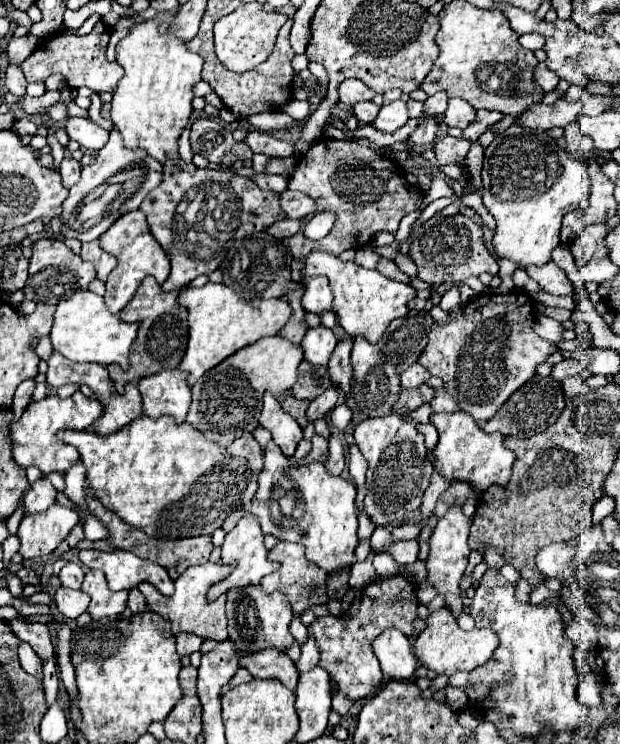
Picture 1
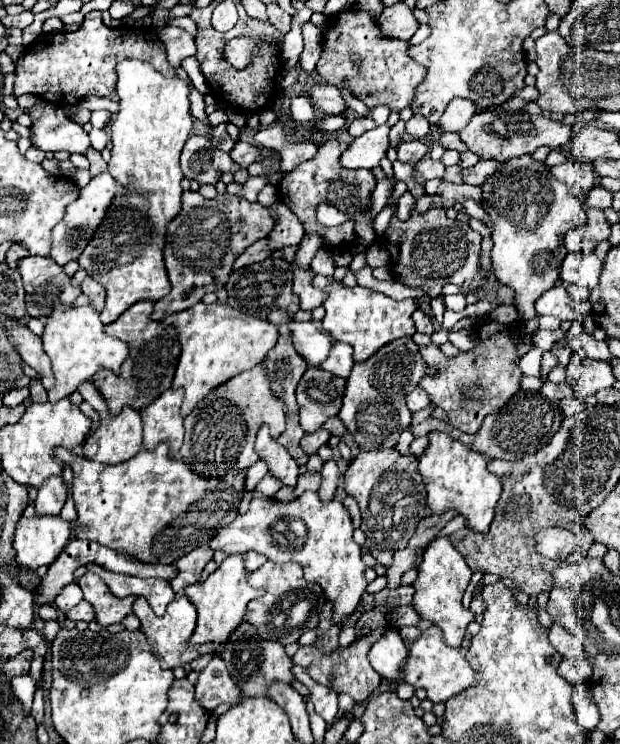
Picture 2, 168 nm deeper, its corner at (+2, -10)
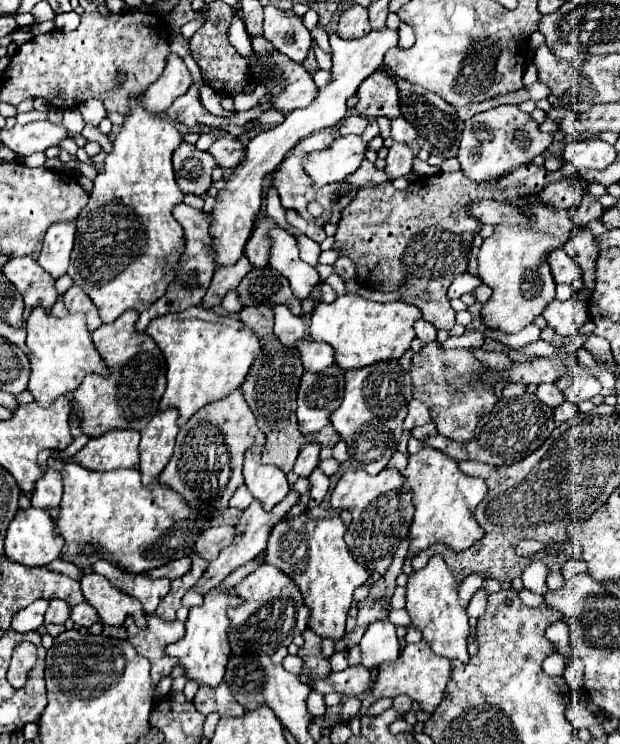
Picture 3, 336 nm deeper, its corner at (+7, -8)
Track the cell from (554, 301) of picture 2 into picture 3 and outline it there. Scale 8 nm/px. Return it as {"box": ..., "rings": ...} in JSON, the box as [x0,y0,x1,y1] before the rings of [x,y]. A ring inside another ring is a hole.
{"box":[543,300,589,338],"rings":[[[553,300],[551,304],[547,304],[543,318],[547,320],[547,326],[555,330],[555,334],[563,336],[563,338],[571,338],[577,336],[581,326],[589,322],[589,312],[587,306],[581,304],[579,300]]]}

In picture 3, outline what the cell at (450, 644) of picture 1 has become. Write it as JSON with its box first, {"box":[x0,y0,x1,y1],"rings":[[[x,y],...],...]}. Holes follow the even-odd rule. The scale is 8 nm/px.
{"box":[371,640,451,712],"rings":[[[423,640],[417,644],[407,644],[395,662],[387,662],[377,668],[377,680],[373,684],[371,696],[379,700],[379,698],[395,698],[405,694],[413,702],[419,702],[423,712],[435,712],[435,708],[441,702],[443,690],[449,682],[449,672],[451,672],[451,660],[433,654]]]}

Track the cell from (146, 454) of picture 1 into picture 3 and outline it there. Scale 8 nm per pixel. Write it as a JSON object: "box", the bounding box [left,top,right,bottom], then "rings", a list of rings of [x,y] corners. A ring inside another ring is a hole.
{"box":[49,458,203,574],"rings":[[[49,458],[49,466],[61,472],[65,488],[55,520],[55,534],[65,540],[61,560],[87,568],[97,560],[97,554],[85,556],[83,546],[93,544],[101,548],[99,558],[109,560],[123,572],[143,574],[191,554],[203,522],[191,520],[187,502],[175,490],[157,480],[143,486],[137,468],[91,472],[77,462],[57,462],[53,458]]]}

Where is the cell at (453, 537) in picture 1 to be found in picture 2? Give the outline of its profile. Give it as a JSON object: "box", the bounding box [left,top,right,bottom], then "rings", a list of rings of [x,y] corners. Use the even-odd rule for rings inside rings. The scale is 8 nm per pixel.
{"box":[412,536,474,648],"rings":[[[438,536],[424,550],[424,560],[418,566],[418,578],[412,584],[416,590],[414,600],[412,600],[414,610],[422,618],[426,618],[432,624],[436,624],[438,628],[442,628],[444,642],[448,646],[454,646],[454,648],[460,646],[464,632],[466,632],[466,626],[474,620],[474,614],[470,610],[464,610],[464,606],[462,606],[462,596],[466,592],[470,578],[472,578],[472,570],[466,564],[466,560],[454,550],[450,536]]]}

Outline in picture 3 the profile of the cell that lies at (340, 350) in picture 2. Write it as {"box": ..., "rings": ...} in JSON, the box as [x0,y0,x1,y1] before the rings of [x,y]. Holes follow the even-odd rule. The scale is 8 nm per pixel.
{"box":[295,340,335,372],"rings":[[[301,340],[299,344],[295,344],[295,348],[299,350],[299,356],[303,360],[303,368],[307,372],[321,372],[335,362],[333,360],[333,348],[325,342]]]}

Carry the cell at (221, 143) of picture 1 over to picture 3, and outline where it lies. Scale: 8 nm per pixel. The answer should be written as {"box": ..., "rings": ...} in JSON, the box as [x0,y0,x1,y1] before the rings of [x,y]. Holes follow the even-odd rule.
{"box":[173,142,215,194],"rings":[[[183,142],[173,152],[175,180],[183,194],[205,194],[211,186],[211,172],[215,166],[215,158],[209,152],[197,150],[193,144]]]}

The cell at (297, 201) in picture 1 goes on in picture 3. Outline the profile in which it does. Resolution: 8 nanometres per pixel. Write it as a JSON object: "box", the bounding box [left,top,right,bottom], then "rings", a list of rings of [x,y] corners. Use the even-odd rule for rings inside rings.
{"box":[245,218,275,268],"rings":[[[263,218],[259,222],[259,226],[255,228],[255,232],[251,234],[247,246],[245,246],[245,256],[247,260],[251,260],[253,268],[263,268],[269,264],[269,248],[271,248],[271,240],[267,238],[267,230],[273,228],[275,222],[271,218]]]}

